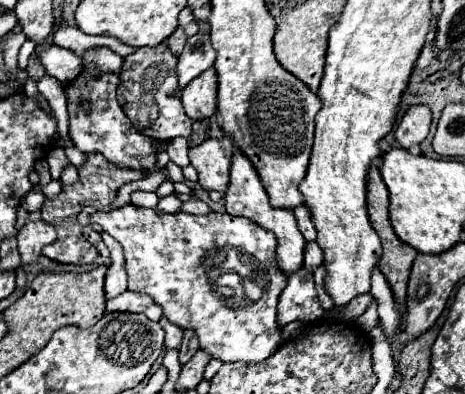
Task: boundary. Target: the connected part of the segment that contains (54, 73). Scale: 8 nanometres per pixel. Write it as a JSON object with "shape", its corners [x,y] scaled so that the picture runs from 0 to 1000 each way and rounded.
{"shape":[[[103,119],[99,129],[82,135],[82,155],[95,165],[108,195],[120,195],[129,211],[151,211],[163,190],[176,185],[176,155],[146,124],[133,119]]]}

